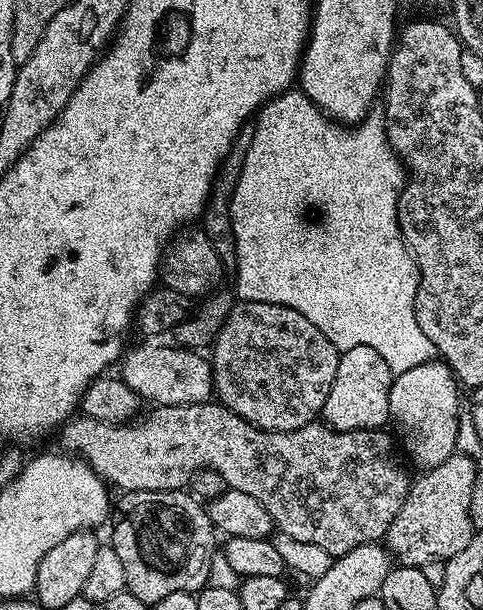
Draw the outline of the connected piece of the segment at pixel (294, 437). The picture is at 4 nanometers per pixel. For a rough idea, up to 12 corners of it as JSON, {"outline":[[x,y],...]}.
{"outline":[[218,403],[57,436],[119,491],[200,469],[332,558],[382,542],[412,474],[383,431],[267,433]]}

